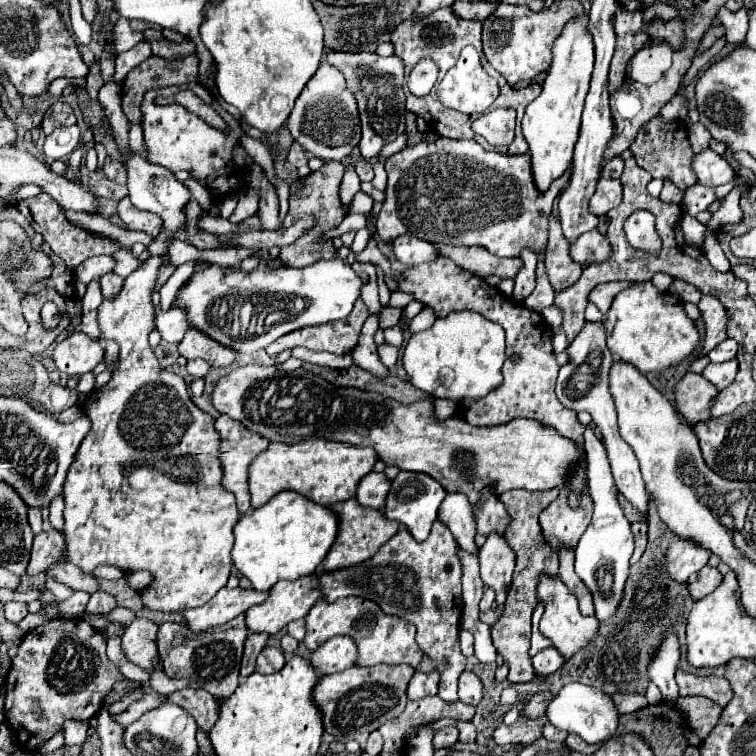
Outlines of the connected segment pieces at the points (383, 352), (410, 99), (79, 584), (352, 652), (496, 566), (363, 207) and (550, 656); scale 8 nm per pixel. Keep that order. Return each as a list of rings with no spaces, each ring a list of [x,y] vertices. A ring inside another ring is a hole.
[[[383,343],[379,347],[379,357],[381,357],[381,363],[383,365],[387,365],[389,369],[393,369],[395,363],[397,363],[397,349],[391,347],[391,345],[387,345],[387,343]]]
[[[435,89],[425,97],[415,97],[409,91],[405,91],[405,95],[407,111],[423,117],[431,131],[437,131],[439,135],[449,139],[477,139],[475,131],[471,131],[475,115],[463,115],[455,109],[441,105],[435,95]]]
[[[57,561],[57,563],[53,563],[47,573],[53,573],[53,579],[55,581],[59,581],[63,585],[69,585],[75,591],[95,593],[99,589],[99,585],[97,585],[97,581],[93,579],[91,573],[81,571],[79,567],[75,567],[69,561]]]
[[[333,637],[311,653],[311,661],[325,675],[345,671],[357,661],[357,645],[353,637]]]
[[[491,533],[485,545],[479,549],[479,563],[481,563],[483,583],[495,591],[497,603],[503,605],[515,569],[515,553],[507,545],[505,537]]]
[[[357,193],[355,197],[353,197],[353,203],[351,203],[351,213],[359,213],[359,215],[367,215],[369,211],[371,211],[371,207],[373,207],[373,199],[369,197],[369,195],[365,195],[365,193]]]
[[[549,647],[533,657],[533,667],[539,677],[555,673],[559,667],[563,667],[563,663],[565,663],[565,659],[561,657],[561,653],[555,647]]]

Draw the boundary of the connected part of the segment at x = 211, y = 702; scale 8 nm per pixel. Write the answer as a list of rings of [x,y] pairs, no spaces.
[[[185,687],[185,689],[165,695],[165,701],[181,705],[181,709],[185,709],[189,715],[193,715],[193,719],[197,721],[197,727],[205,733],[211,731],[211,727],[215,725],[215,721],[219,717],[215,697],[203,689]]]

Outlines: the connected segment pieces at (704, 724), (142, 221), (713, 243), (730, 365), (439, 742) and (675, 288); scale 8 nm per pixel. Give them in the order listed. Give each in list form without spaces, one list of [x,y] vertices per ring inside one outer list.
[[[679,697],[677,705],[683,711],[683,715],[687,715],[693,733],[701,741],[705,741],[705,737],[717,725],[722,708],[715,701],[709,701],[707,697]]]
[[[123,197],[117,205],[117,215],[121,217],[121,221],[127,225],[127,229],[135,229],[135,231],[145,231],[147,235],[155,237],[161,229],[161,217],[147,213],[147,211],[139,211],[137,207],[133,207],[133,203],[129,201],[129,197]]]
[[[707,227],[707,231],[705,231],[703,251],[707,253],[709,263],[711,263],[717,271],[729,271],[729,269],[731,269],[731,265],[729,265],[729,261],[727,261],[725,253],[723,253],[723,249],[721,249],[719,241],[717,241],[717,231],[713,231],[711,227]]]
[[[737,359],[725,361],[725,363],[709,363],[701,375],[709,379],[713,385],[717,385],[717,389],[725,389],[727,385],[733,383],[737,375],[737,367],[739,367]]]
[[[447,727],[435,733],[433,737],[433,749],[441,749],[441,747],[451,747],[453,743],[457,743],[459,731],[455,727]]]
[[[679,279],[673,281],[673,285],[671,285],[669,291],[673,291],[673,295],[679,297],[681,301],[691,301],[691,303],[697,303],[703,297],[703,293],[699,289],[693,289],[689,283],[679,281]]]

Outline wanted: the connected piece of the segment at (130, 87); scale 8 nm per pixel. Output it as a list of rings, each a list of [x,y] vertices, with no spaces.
[[[191,55],[183,61],[165,61],[149,57],[133,67],[123,81],[123,113],[133,125],[141,125],[141,101],[149,89],[195,83],[199,79],[199,57]]]

